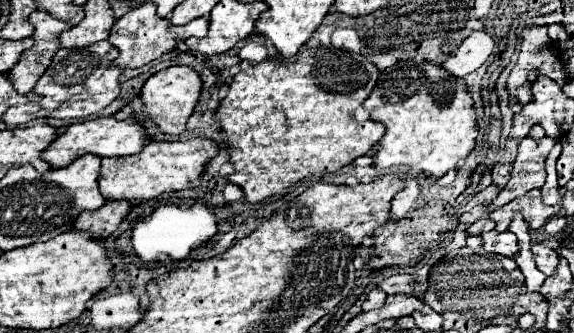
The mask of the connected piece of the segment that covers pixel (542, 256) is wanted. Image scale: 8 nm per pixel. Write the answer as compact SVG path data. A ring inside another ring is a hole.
M534 244L532 246L532 256L534 256L534 262L536 262L538 270L542 270L546 276L556 272L556 264L558 264L556 250L552 250L546 244Z

